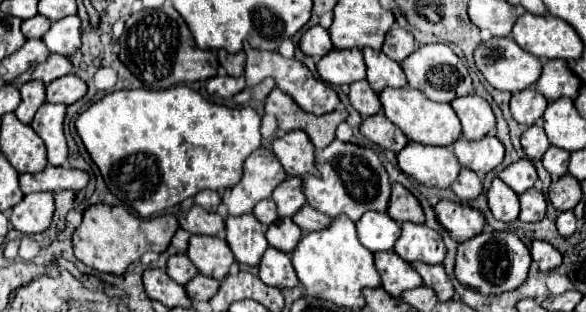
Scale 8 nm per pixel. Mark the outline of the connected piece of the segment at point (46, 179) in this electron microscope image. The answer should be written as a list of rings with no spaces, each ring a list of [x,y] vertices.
[[[48,164],[42,172],[20,174],[20,188],[24,194],[44,192],[44,190],[82,190],[88,184],[90,176],[86,170],[64,168]]]

